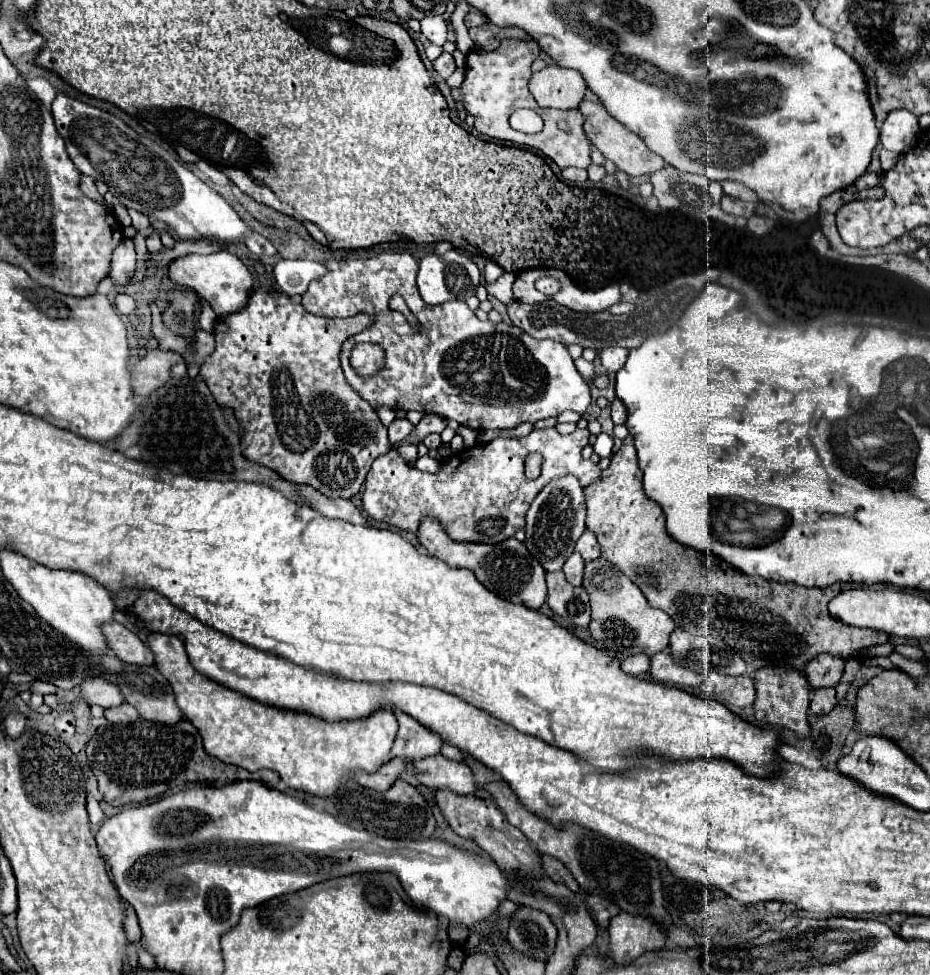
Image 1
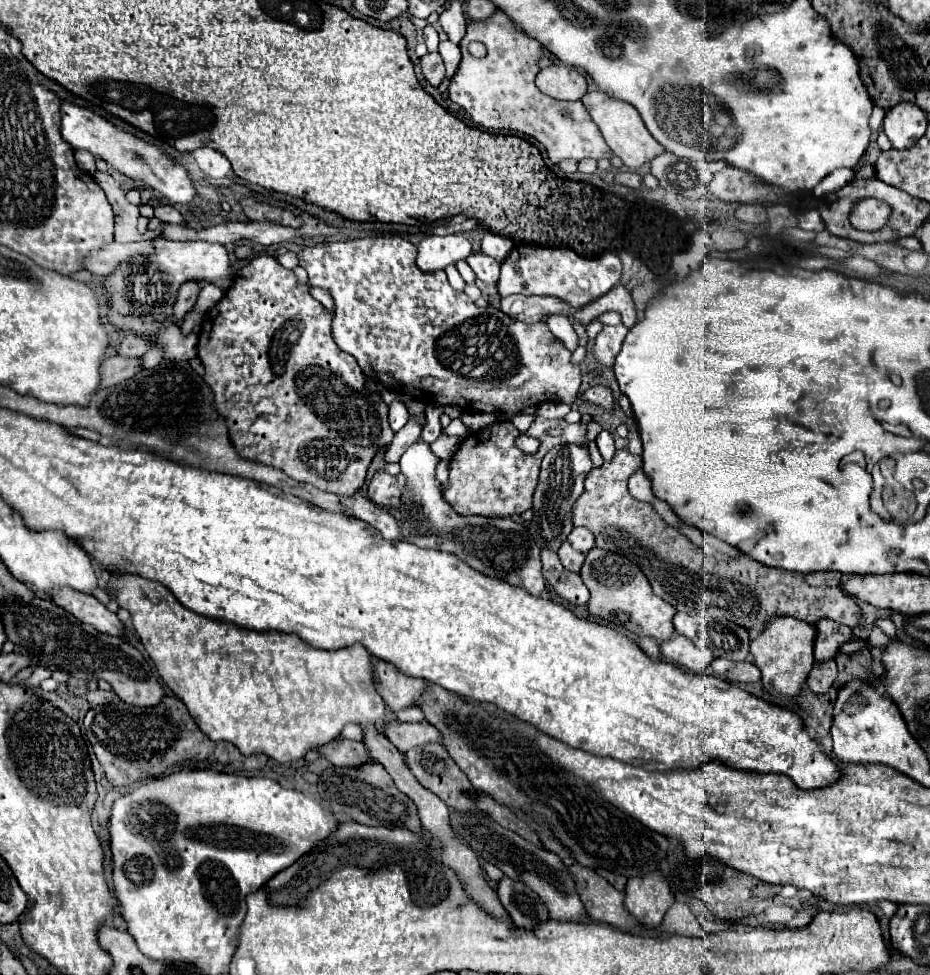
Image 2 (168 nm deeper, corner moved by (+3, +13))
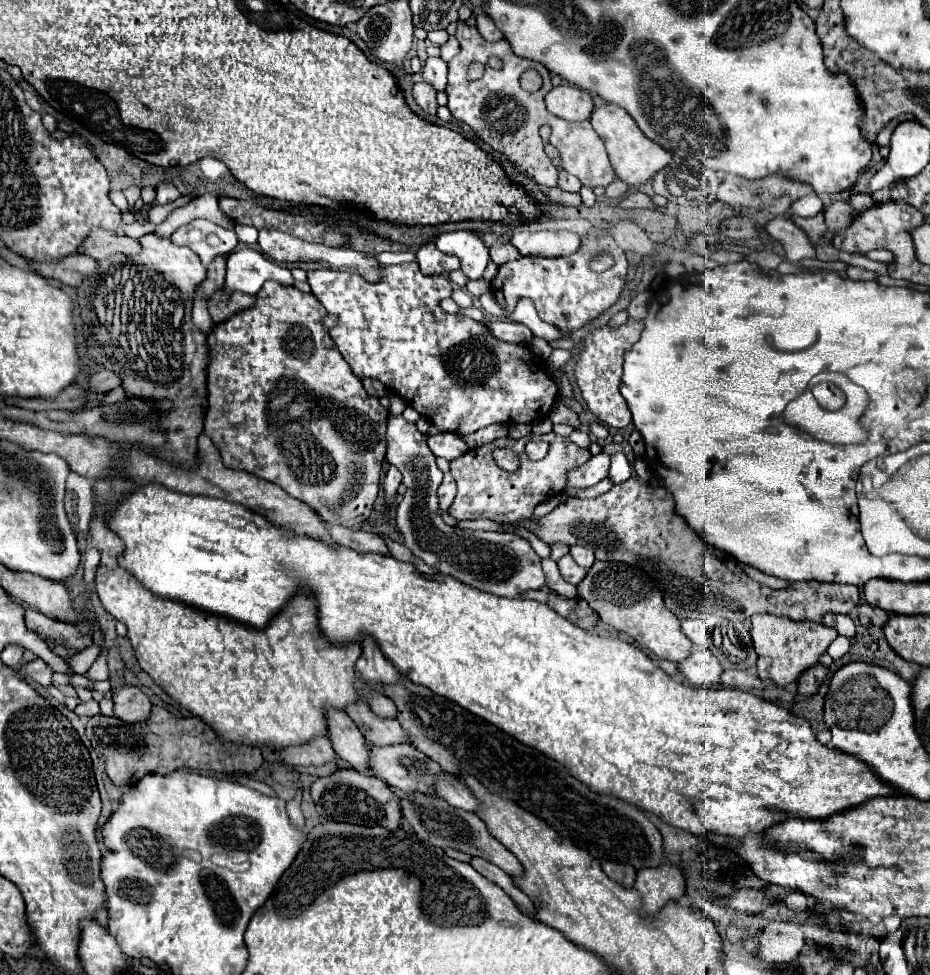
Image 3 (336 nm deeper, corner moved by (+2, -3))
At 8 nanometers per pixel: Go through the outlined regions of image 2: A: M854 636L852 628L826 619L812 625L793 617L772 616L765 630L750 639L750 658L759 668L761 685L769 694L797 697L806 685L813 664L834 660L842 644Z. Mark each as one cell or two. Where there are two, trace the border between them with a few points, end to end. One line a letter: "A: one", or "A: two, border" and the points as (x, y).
A: two, border (816, 625), (812, 644), (815, 661)

